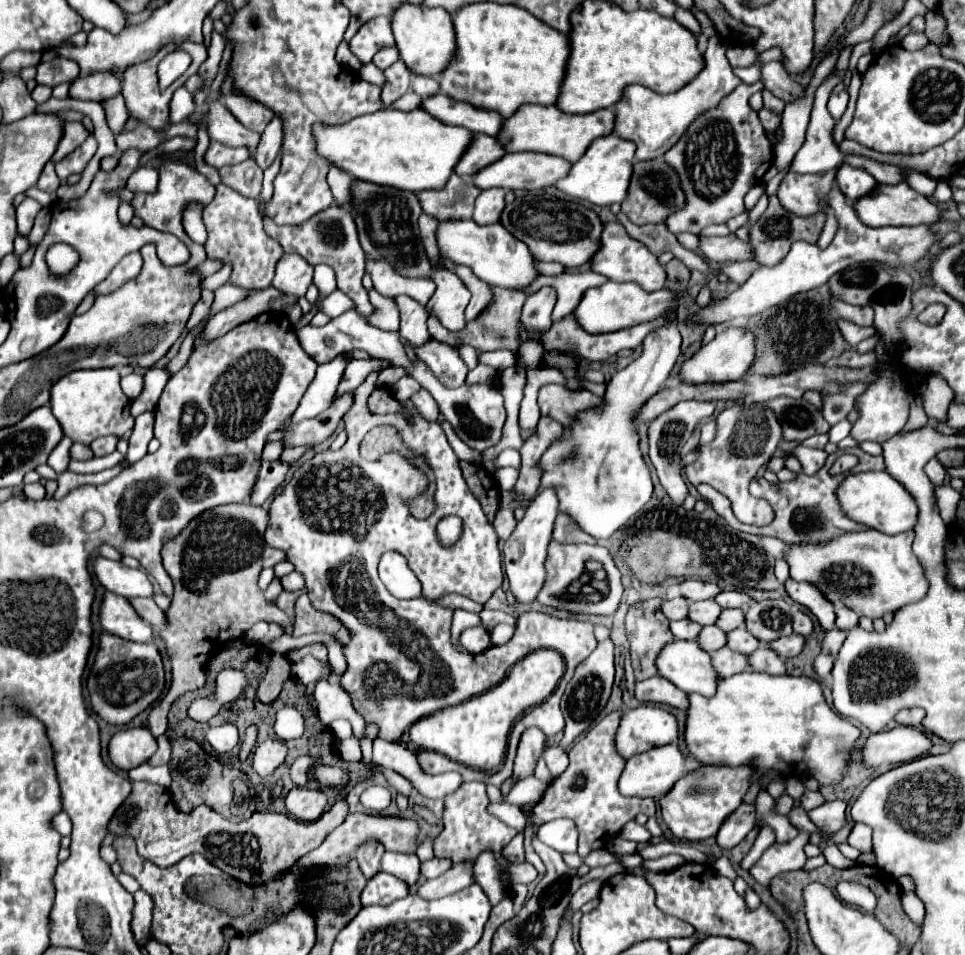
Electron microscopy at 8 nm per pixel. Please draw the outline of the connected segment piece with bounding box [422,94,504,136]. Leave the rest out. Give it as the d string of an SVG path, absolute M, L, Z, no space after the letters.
M444 94L426 98L422 108L426 112L430 112L432 116L436 116L438 120L442 120L444 124L464 126L476 134L482 132L488 136L496 136L496 134L500 134L502 124L504 124L504 118L500 116L500 112L480 110L468 102L458 102L450 96L444 96Z

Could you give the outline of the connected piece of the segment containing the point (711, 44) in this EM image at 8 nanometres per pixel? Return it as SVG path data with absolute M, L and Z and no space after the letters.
M720 36L708 40L704 58L706 68L696 76L696 80L692 80L676 92L658 94L642 84L632 84L626 88L624 98L616 104L614 134L618 134L624 140L636 142L638 160L652 160L666 154L700 114L714 110L720 104L720 100L740 84L740 78L736 78L730 62L726 60L726 42L720 42Z

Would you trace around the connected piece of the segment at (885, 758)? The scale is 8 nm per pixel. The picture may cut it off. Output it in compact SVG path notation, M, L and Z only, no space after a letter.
M896 726L868 738L864 746L864 764L876 768L890 762L908 762L920 758L930 748L932 740L924 732L912 726Z

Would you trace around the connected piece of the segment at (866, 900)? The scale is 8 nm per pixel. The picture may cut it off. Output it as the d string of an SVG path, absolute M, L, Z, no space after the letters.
M838 884L838 896L864 912L874 912L876 908L876 896L862 884Z

